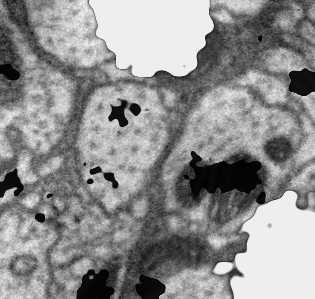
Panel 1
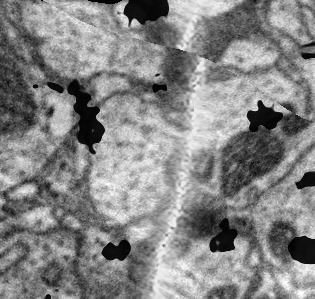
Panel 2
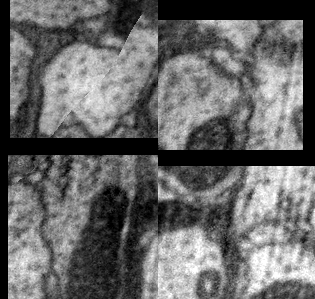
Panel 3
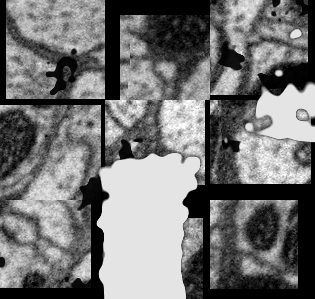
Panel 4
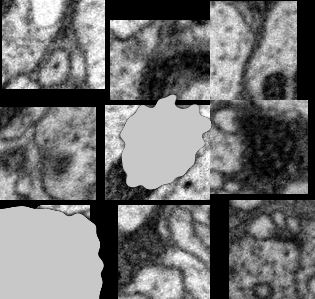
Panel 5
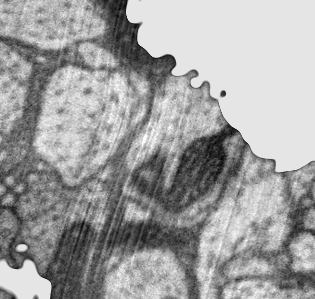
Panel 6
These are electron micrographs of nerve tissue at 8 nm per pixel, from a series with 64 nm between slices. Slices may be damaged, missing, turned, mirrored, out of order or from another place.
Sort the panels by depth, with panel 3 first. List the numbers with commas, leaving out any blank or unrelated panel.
3, 6, 4, 1, 5, 2

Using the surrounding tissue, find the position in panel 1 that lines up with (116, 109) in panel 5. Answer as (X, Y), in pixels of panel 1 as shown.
(233, 101)

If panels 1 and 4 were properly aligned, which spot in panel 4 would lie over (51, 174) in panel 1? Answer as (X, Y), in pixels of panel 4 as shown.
(141, 150)

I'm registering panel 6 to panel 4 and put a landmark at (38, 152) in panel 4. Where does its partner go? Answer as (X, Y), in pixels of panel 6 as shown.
(228, 178)

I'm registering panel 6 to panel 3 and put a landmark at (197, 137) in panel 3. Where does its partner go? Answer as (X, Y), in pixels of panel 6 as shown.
(189, 155)

